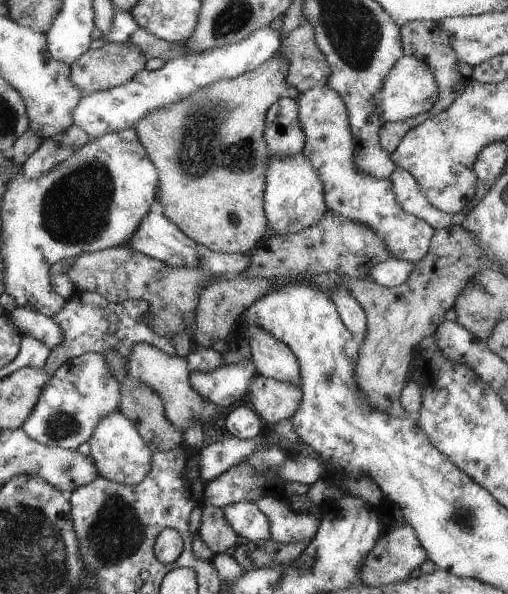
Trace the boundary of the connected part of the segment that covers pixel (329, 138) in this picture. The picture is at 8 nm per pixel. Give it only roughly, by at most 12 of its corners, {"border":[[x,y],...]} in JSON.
{"border":[[301,93],[301,153],[327,211],[370,227],[390,258],[424,259],[435,231],[389,179],[356,171],[340,95]]}

